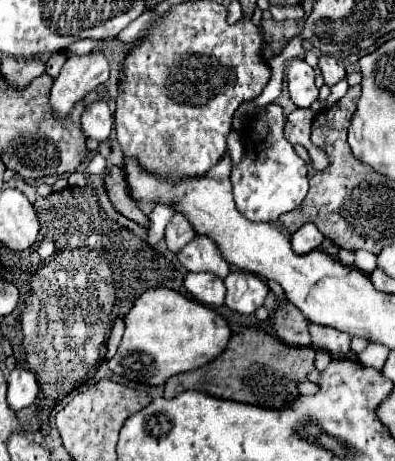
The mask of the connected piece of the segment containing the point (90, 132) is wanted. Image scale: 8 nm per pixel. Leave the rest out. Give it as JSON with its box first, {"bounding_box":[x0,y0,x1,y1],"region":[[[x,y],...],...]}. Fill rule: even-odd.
{"bounding_box":[80,102,112,140],"region":[[[94,102],[88,104],[82,118],[80,118],[80,130],[86,138],[92,140],[106,140],[112,130],[112,114],[108,110],[106,102]]]}

